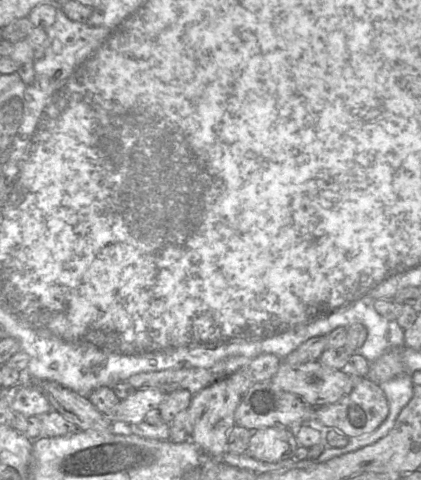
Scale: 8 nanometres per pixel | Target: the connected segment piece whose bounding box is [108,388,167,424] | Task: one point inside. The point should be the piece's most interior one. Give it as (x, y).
(132, 410)

